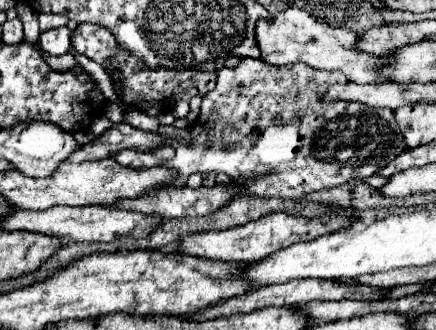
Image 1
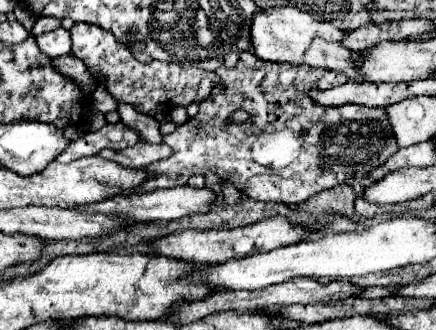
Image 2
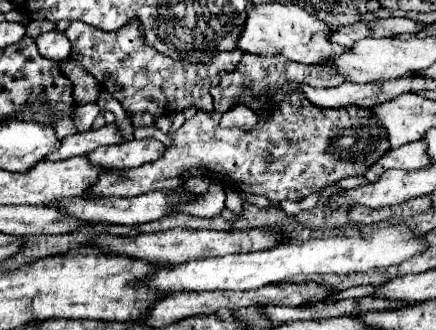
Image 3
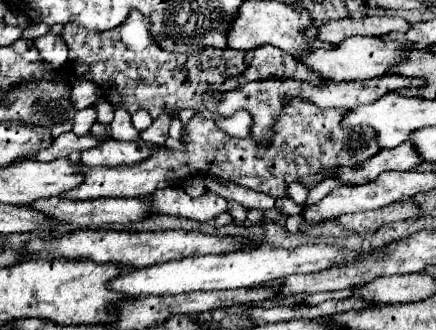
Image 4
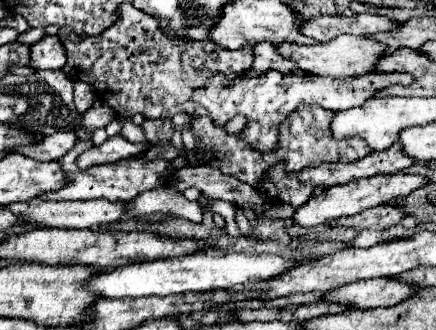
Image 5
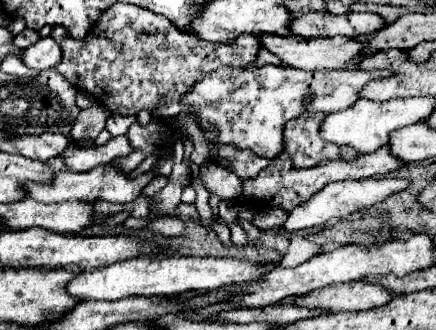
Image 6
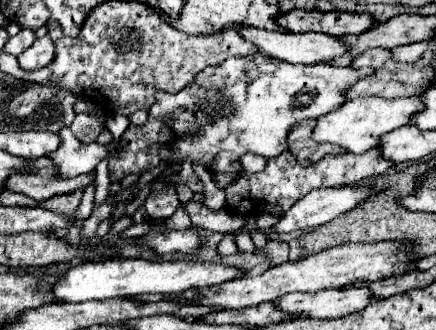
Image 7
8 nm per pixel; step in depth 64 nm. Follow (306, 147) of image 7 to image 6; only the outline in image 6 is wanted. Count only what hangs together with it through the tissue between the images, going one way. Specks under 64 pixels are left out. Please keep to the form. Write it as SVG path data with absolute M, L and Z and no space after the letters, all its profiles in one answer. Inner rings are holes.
M304 114L294 118L292 122L288 122L284 126L284 152L290 156L294 168L308 168L308 166L316 166L322 160L354 160L356 156L360 156L354 148L348 146L338 146L332 142L326 142L320 136L320 120L324 120L326 114Z

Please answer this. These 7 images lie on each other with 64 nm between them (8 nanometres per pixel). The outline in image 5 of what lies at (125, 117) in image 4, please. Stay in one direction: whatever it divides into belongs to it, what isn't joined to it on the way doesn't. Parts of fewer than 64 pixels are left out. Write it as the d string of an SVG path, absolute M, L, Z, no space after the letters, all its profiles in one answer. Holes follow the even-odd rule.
M126 118L122 122L124 124L122 124L122 130L120 130L120 136L124 136L130 142L144 142L146 140L142 126L136 126L136 124L132 124L132 120L126 120Z

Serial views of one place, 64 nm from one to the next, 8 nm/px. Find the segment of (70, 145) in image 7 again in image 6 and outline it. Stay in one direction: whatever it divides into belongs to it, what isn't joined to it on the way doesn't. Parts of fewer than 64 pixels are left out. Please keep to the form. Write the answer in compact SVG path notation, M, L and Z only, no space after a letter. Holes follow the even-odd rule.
M126 136L112 138L112 144L90 146L90 148L76 148L74 144L62 154L68 168L74 172L88 172L94 166L108 164L120 156L128 156L132 152L132 146Z

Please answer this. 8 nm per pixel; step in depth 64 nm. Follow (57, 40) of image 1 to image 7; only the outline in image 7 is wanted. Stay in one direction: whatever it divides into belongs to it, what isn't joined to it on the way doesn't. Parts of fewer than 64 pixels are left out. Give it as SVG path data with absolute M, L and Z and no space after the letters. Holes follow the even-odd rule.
M44 36L44 38L38 38L28 50L24 50L18 56L18 62L24 70L38 70L48 66L54 60L54 56L56 56L56 48L52 44L52 38Z

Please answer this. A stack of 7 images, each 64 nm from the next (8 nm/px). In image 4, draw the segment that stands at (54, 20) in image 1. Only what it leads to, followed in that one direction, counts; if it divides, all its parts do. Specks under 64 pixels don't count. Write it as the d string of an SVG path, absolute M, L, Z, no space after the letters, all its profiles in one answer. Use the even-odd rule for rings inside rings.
M36 22L36 24L28 24L28 28L24 30L24 38L30 38L30 40L36 40L38 36L44 36L44 34L48 34L50 32L50 26L48 24L40 24L40 22Z

